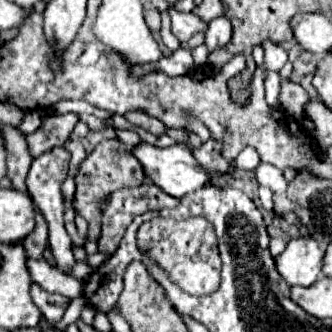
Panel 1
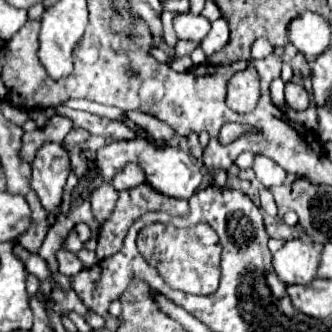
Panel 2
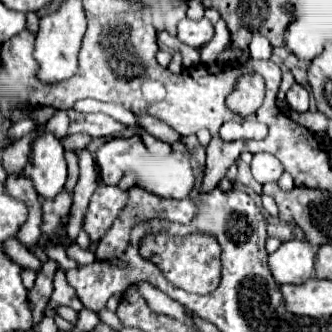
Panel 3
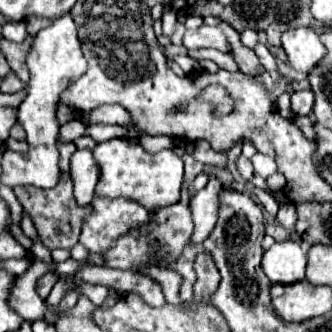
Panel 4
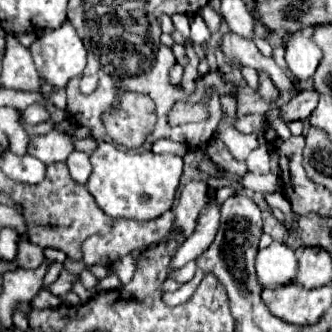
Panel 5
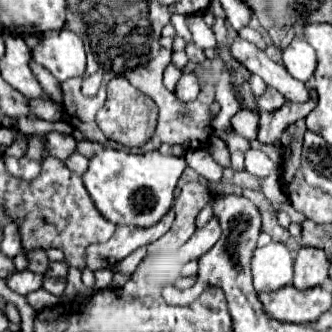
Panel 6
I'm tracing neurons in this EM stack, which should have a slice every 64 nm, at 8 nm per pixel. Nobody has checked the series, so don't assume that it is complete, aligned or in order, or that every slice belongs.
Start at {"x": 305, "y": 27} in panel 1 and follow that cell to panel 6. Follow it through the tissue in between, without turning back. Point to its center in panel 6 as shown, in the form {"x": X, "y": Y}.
{"x": 299, "y": 59}

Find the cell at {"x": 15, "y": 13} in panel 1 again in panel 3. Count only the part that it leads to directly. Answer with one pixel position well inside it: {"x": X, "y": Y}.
{"x": 8, "y": 24}

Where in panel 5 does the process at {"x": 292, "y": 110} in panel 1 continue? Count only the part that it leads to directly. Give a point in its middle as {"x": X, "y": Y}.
{"x": 299, "y": 108}

